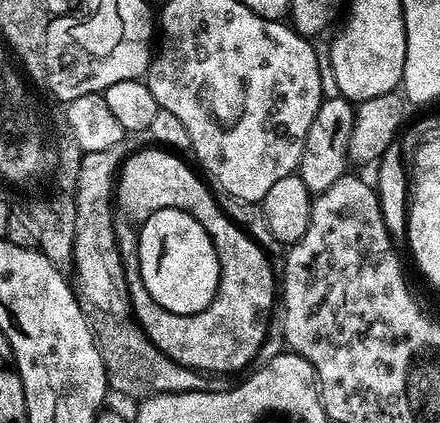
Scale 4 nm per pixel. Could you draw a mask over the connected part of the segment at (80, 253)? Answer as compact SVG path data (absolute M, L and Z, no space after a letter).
M114 150L85 153L80 166L78 189L72 196L75 224L72 287L103 358L106 383L122 396L137 398L169 392L209 392L212 388L211 377L180 366L165 356L144 334L141 323L134 317L114 224L116 177L120 172L120 156L118 158L117 154Z

